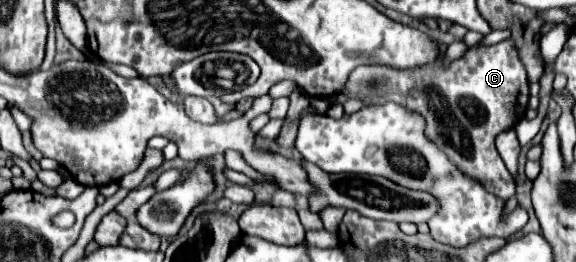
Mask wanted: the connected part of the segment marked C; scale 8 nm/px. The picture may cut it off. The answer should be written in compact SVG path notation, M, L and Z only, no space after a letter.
M512 40L472 48L446 70L436 68L434 62L412 70L360 66L350 74L342 94L358 98L368 106L398 102L416 110L428 122L426 136L432 138L464 174L480 180L488 192L502 200L508 200L516 192L516 182L494 146L494 138L502 130L514 128L528 108L526 70Z

